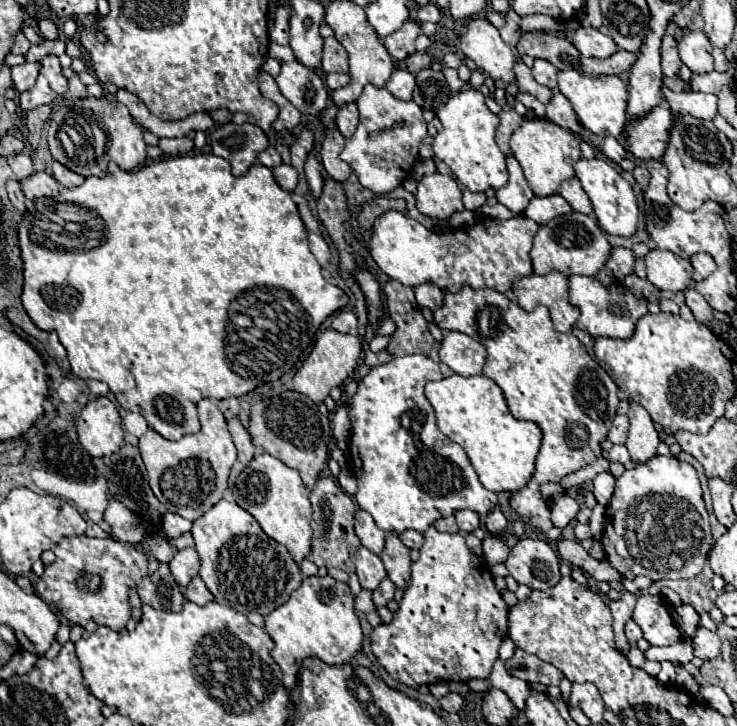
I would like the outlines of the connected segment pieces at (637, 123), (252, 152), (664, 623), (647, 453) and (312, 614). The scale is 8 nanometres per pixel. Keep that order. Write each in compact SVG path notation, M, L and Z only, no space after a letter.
M666 105L654 107L640 119L628 119L626 145L628 151L642 161L662 159L662 153L668 143L668 131L672 127L674 111Z
M226 123L210 133L210 147L214 155L230 163L232 175L240 177L256 163L256 155L268 147L268 139L264 131L252 123Z
M640 595L632 619L640 625L644 639L650 645L674 645L680 633L668 611L668 601L660 595Z
M630 399L628 419L630 419L630 431L628 431L626 447L630 451L630 457L632 457L632 461L646 463L650 457L656 455L656 449L660 443L654 423L652 423L648 411L634 399Z
M330 575L304 577L302 585L292 591L290 599L264 617L264 631L274 641L270 655L282 669L282 685L286 689L292 689L296 685L298 669L304 657L314 655L324 663L342 665L348 663L362 645L362 629L354 613L354 597L350 593L350 587L332 579Z

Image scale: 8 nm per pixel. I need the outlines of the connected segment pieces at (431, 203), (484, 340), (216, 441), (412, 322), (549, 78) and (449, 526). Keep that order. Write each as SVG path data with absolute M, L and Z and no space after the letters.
M428 175L418 181L416 207L432 219L450 219L456 211L464 211L462 189L450 175Z
M470 285L462 287L456 293L442 291L444 303L434 311L434 321L440 329L444 331L458 331L480 345L486 347L488 357L484 363L484 375L490 377L498 387L504 391L506 403L510 413L516 419L524 421L534 421L542 429L542 447L536 457L536 471L532 481L514 497L510 497L512 509L520 517L530 517L530 523L538 527L540 531L548 531L552 527L550 521L550 509L546 501L542 499L538 487L544 481L560 481L562 477L594 463L598 459L598 445L600 441L606 439L608 433L608 423L612 423L612 417L616 415L618 409L618 387L610 379L610 375L586 353L586 347L578 337L572 333L558 333L552 327L550 321L550 311L544 305L538 305L534 311L524 311L520 305L512 303L504 293L498 293L496 289L474 289Z
M202 399L198 403L198 419L202 429L198 435L184 435L180 441L168 441L158 435L154 429L148 429L140 437L140 453L148 469L148 483L158 501L172 513L182 515L184 519L198 519L216 505L224 491L228 489L230 467L236 461L236 447L226 427L222 411L212 403L212 399Z
M388 281L384 285L384 295L386 295L390 317L396 323L396 331L392 335L388 351L396 357L410 353L428 355L434 339L414 299L412 287L406 287L396 281Z
M536 59L536 61L534 61L534 67L532 67L532 75L534 75L534 79L536 79L540 85L544 85L544 87L548 87L548 89L556 89L558 69L556 69L552 63L548 63L548 61L544 61L544 59Z
M450 515L450 517L442 517L434 523L434 527L438 531L448 531L448 533L458 533L458 525L456 525L456 519Z

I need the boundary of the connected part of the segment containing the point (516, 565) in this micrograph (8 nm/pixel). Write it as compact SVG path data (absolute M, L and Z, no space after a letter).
M522 539L514 545L506 559L506 569L530 589L554 587L560 579L558 555L542 539Z

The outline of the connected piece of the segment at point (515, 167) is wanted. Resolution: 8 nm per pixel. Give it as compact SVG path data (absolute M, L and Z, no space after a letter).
M506 155L506 165L508 165L510 177L508 177L508 183L496 191L496 199L498 199L498 203L506 205L512 213L520 215L520 213L524 213L524 209L530 203L530 199L534 197L534 193L528 187L522 167L514 155Z

